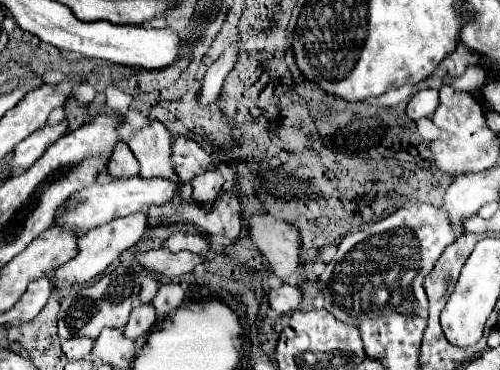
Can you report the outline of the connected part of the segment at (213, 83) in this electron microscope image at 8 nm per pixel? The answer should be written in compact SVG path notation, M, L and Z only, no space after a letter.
M228 44L224 54L208 68L206 76L202 78L200 92L198 92L198 104L200 106L208 106L208 104L212 104L218 98L224 78L226 78L226 74L232 70L232 66L236 62L236 56L238 56L236 48L238 48L236 44Z

